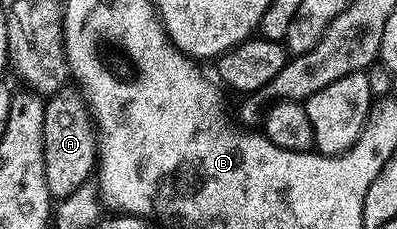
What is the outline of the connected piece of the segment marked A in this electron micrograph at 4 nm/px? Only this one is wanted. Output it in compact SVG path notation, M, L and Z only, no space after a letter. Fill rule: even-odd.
M72 85L47 96L44 105L44 168L53 200L70 197L93 178L98 167L98 130L85 95Z

